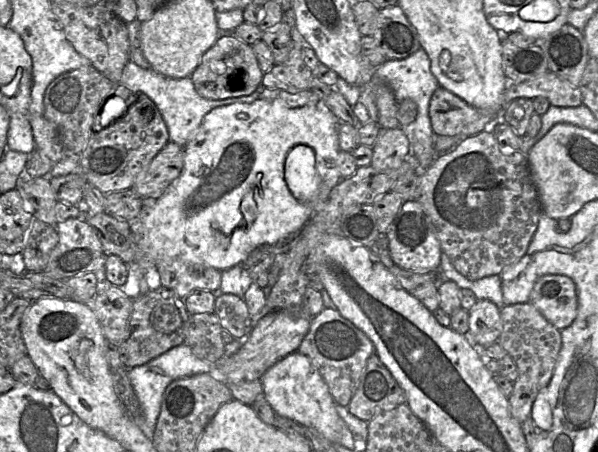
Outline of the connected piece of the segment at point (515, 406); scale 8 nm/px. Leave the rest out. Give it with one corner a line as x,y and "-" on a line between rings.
530,302
504,305
500,309
500,318
502,332
498,342
518,368
518,377
508,397
509,409
512,417
522,424
529,417
538,393
552,378
561,348
561,335

